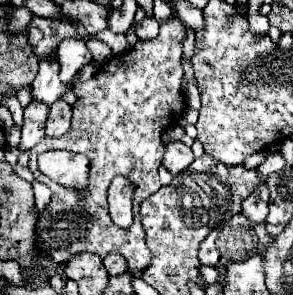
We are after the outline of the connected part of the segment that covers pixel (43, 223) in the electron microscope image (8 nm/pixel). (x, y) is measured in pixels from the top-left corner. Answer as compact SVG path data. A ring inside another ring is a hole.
M179 18L161 22L159 36L155 40L137 40L137 44L125 54L113 56L101 66L101 70L83 84L73 88L77 102L73 106L71 128L63 138L43 138L29 158L29 170L35 180L47 184L53 192L51 204L39 214L37 224L37 248L55 264L65 264L71 256L91 252L105 258L117 252L127 262L129 274L139 274L151 262L151 252L145 244L145 230L139 220L139 204L161 188L157 170L161 166L165 146L161 140L163 130L177 122L185 110L185 96L181 88L181 56L185 26ZM45 150L69 150L81 152L91 162L89 194L77 196L67 188L51 182L37 170L37 156ZM115 176L125 176L135 184L133 194L133 224L123 230L117 228L107 210L107 188Z

